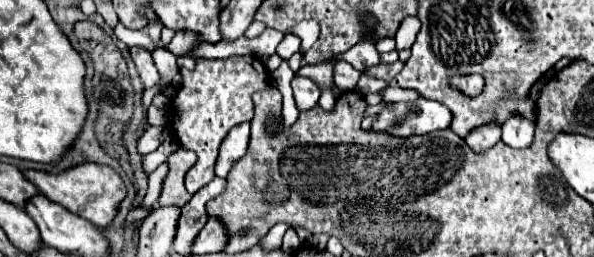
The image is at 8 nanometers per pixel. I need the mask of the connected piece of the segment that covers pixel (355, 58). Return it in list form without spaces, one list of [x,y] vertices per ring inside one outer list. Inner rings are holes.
[[[362,41],[362,43],[358,43],[356,47],[352,47],[350,51],[346,51],[344,55],[338,55],[338,57],[332,57],[334,61],[346,61],[346,63],[350,63],[356,71],[366,71],[366,69],[370,69],[370,67],[374,67],[374,65],[378,65],[380,63],[380,53],[376,51],[376,47],[374,47],[374,43],[370,43],[370,41]]]

